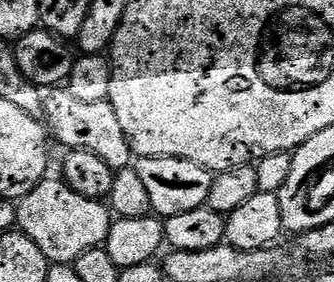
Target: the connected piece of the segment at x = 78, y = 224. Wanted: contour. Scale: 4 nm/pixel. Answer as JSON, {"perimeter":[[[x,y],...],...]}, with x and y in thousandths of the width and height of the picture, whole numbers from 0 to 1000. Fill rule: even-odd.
{"perimeter":[[[165,624],[135,631],[75,702],[48,716],[48,801],[69,830],[90,837],[90,851],[102,851],[114,879],[126,879],[126,908],[138,908],[156,936],[222,936],[240,918],[246,894],[308,876],[323,855],[338,784],[341,762],[308,713],[234,695],[234,681],[222,681],[192,642]]]}

